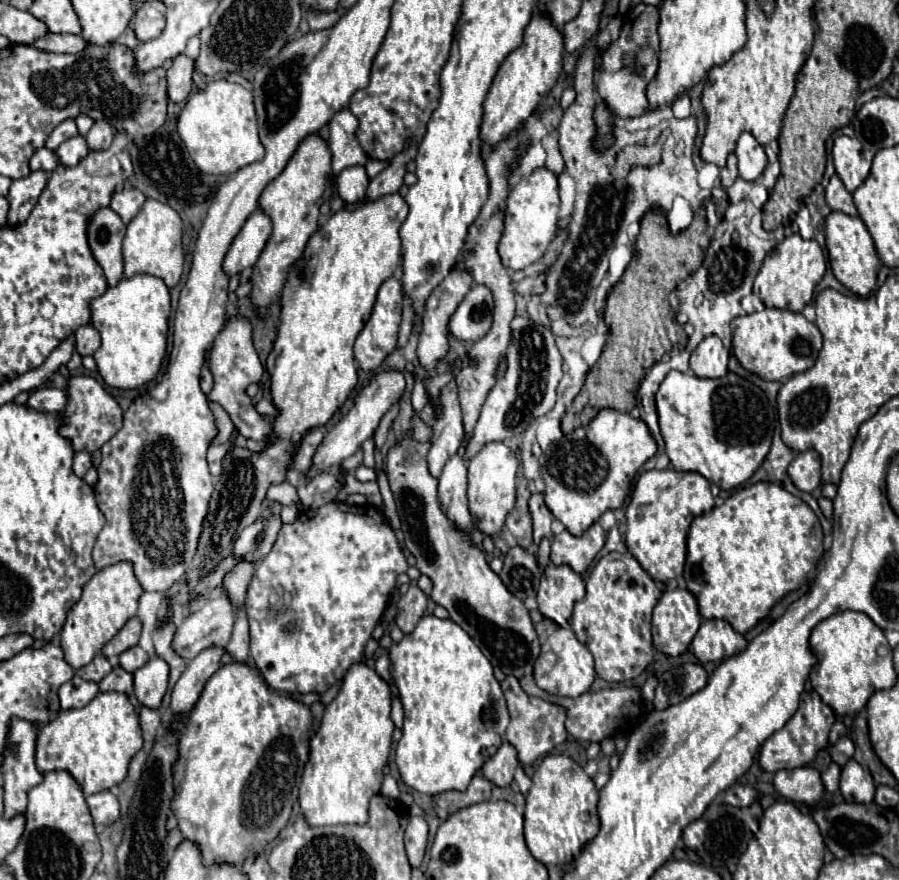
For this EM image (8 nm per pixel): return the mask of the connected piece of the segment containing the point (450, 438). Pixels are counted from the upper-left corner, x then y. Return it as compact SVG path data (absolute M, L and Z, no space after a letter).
M453 383L441 391L441 405L443 405L443 415L433 425L431 449L427 453L429 473L435 479L441 477L445 461L449 461L449 457L457 453L463 437L463 417L457 401L457 389Z

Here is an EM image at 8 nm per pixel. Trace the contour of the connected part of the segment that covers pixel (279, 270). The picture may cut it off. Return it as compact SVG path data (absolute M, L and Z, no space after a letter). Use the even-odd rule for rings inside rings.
M311 133L301 141L297 147L297 153L289 159L289 165L283 169L281 177L275 177L267 187L265 193L261 193L259 207L271 217L273 221L273 233L255 263L255 271L251 275L253 291L251 299L261 311L273 311L279 313L279 307L273 303L279 299L281 285L285 283L287 271L297 261L307 245L307 239L317 231L317 219L319 219L319 207L323 203L325 185L331 177L331 151L327 141L319 133ZM273 305L273 307L271 307ZM271 307L271 309L267 309Z

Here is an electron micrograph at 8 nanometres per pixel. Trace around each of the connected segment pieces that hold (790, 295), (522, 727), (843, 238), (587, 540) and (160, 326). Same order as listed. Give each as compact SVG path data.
M793 233L785 237L783 243L779 243L763 261L757 277L755 277L755 289L761 295L761 301L765 307L777 307L777 309L789 309L801 313L803 307L813 299L815 285L825 275L825 257L815 239L805 241L801 235Z
M507 677L501 683L501 689L505 693L509 715L511 715L511 721L509 721L505 739L517 749L519 761L523 765L535 763L539 757L545 757L553 747L557 747L559 743L563 743L567 739L567 731L565 731L567 711L565 711L565 707L547 703L547 701L543 701L539 697L529 697L521 689L521 685L519 685L519 681L515 677Z
M833 211L825 219L825 239L827 239L831 269L835 265L835 277L847 289L851 289L855 295L861 295L861 297L869 295L877 287L877 269L879 269L881 261L879 261L875 243L871 239L865 223L859 217L851 217L841 211Z
M593 523L583 537L575 537L569 531L563 531L551 539L551 563L569 565L575 573L585 573L595 555L605 545L605 531L599 523Z
M137 275L131 279L121 279L117 287L109 287L99 299L91 303L91 325L101 333L101 347L93 353L93 359L97 363L99 375L109 387L135 389L157 377L167 353L169 313L171 313L169 289L159 277L153 275Z

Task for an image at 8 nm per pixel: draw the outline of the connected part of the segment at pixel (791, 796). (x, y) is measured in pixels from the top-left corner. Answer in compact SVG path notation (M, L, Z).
M813 767L777 771L773 785L779 795L795 803L819 805L825 795L825 785L821 781L821 775Z

